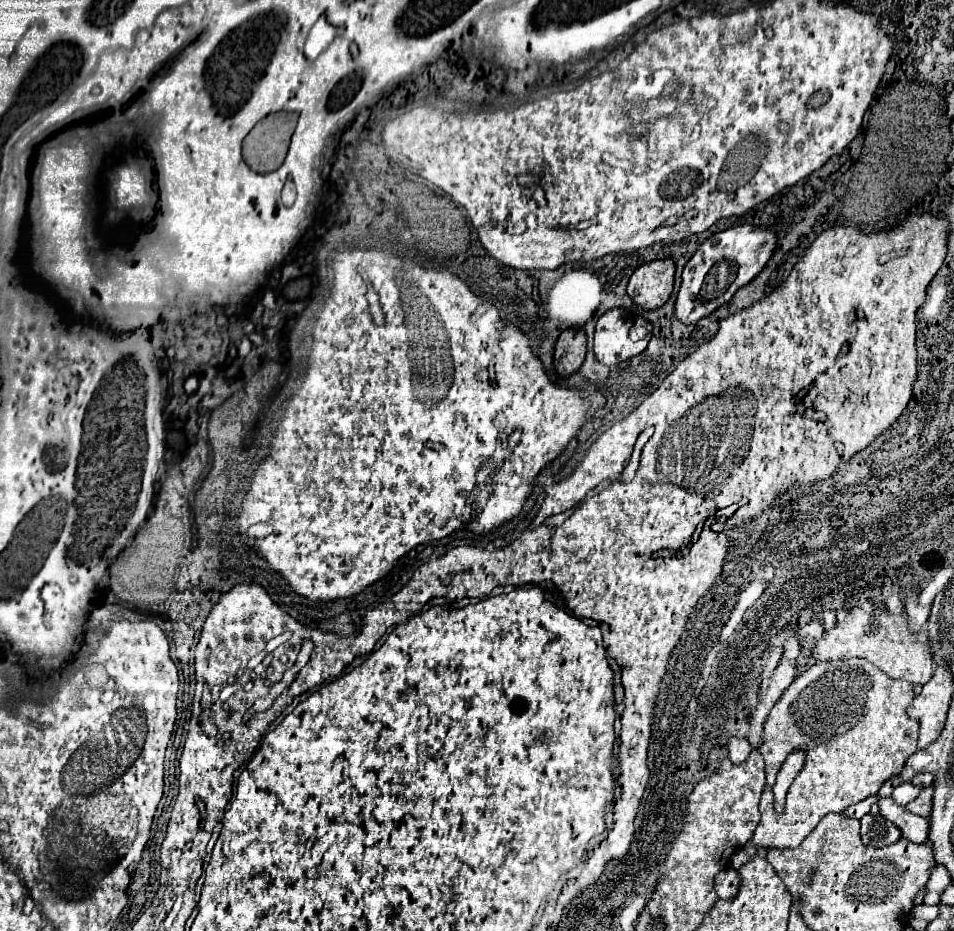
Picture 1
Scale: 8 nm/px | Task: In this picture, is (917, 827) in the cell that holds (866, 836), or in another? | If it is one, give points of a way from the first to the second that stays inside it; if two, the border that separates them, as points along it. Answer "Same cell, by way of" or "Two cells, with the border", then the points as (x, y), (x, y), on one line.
Two cells, with the border (879, 814), (895, 824), (901, 831), (902, 837)

